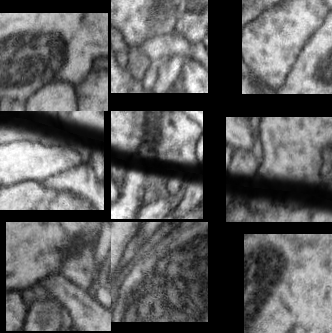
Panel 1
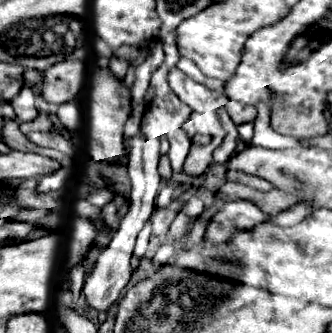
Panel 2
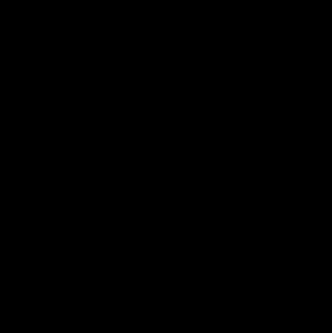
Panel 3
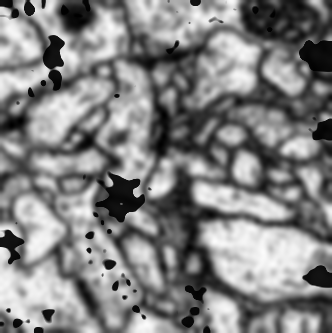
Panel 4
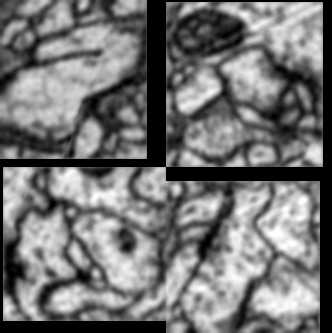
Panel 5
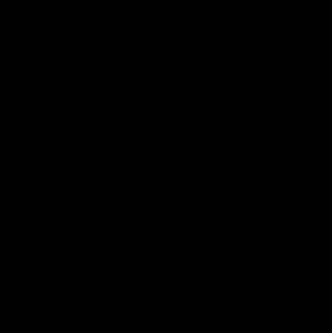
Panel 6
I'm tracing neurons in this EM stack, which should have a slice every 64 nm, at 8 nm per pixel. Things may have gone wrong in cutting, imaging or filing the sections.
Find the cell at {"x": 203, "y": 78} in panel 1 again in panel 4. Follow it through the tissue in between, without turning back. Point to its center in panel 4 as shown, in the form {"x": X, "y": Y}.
{"x": 51, "y": 118}

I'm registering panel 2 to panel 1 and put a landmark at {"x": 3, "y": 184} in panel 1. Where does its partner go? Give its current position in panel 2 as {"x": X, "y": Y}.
{"x": 47, "y": 233}

